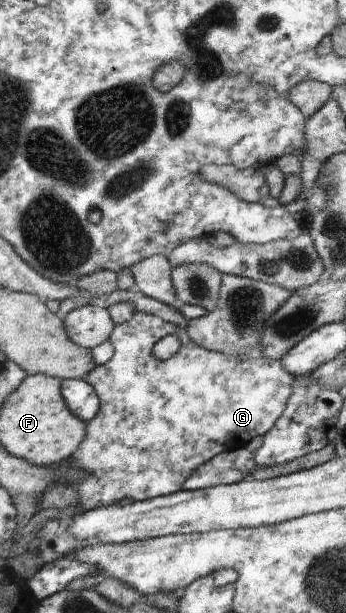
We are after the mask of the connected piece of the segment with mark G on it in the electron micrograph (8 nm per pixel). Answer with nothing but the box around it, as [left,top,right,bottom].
[67,312,296,511]

